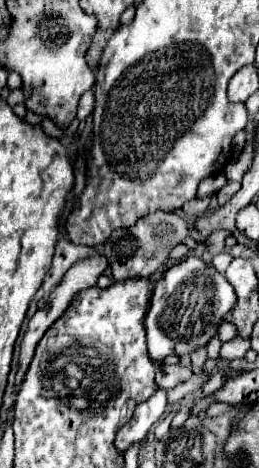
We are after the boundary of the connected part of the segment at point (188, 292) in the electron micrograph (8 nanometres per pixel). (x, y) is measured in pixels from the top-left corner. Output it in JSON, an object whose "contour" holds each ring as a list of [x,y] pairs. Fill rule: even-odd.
{"contour":[[[191,255],[171,265],[163,279],[157,281],[151,297],[149,311],[145,315],[147,347],[153,361],[163,361],[167,355],[189,355],[217,335],[219,325],[225,321],[229,311],[235,307],[237,295],[231,283],[209,263]]]}

